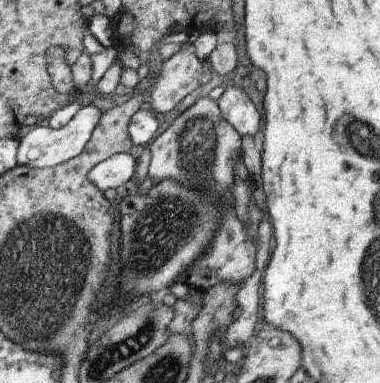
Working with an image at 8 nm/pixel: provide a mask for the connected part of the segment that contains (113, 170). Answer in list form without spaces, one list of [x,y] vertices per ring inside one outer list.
[[[114,153],[93,166],[87,177],[102,192],[107,188],[130,187],[135,165],[136,159],[130,153]]]

